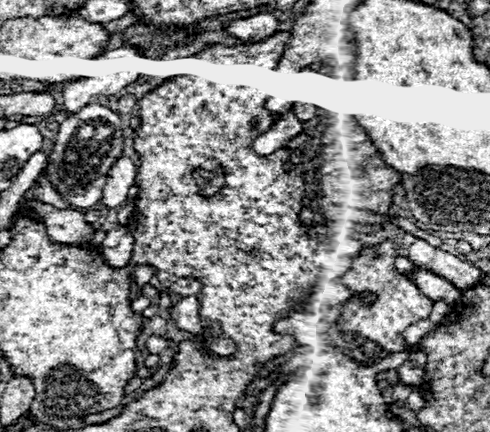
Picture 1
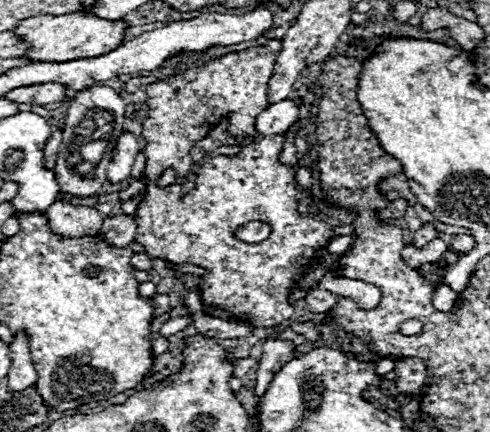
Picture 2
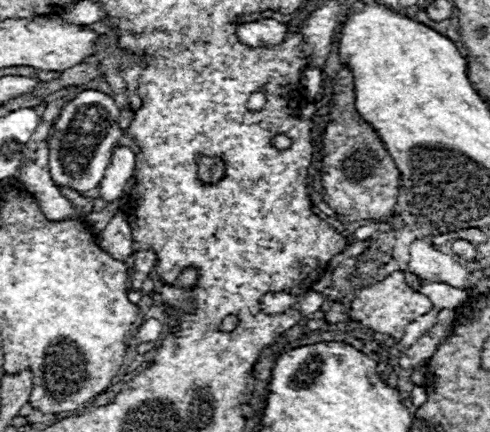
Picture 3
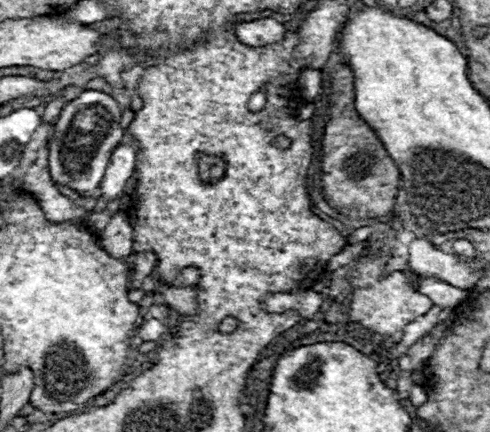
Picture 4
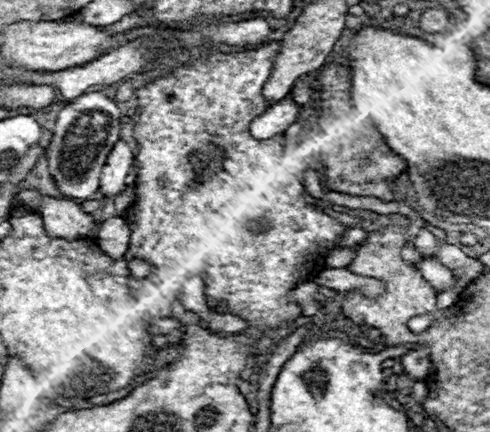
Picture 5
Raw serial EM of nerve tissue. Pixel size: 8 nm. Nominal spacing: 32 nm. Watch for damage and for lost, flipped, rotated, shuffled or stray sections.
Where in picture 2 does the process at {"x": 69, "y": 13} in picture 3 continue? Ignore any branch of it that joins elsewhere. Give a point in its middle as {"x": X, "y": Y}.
{"x": 117, "y": 0}

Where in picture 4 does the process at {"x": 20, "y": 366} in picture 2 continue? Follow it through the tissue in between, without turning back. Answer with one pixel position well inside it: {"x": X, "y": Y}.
{"x": 17, "y": 388}

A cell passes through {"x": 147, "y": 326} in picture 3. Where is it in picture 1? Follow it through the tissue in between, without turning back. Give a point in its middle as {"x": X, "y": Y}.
{"x": 156, "y": 345}

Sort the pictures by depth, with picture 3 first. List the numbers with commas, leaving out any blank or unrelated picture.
3, 4, 1, 5, 2

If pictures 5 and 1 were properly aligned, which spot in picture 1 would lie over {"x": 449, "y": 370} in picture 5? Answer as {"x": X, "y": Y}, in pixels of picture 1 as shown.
{"x": 444, "y": 380}

